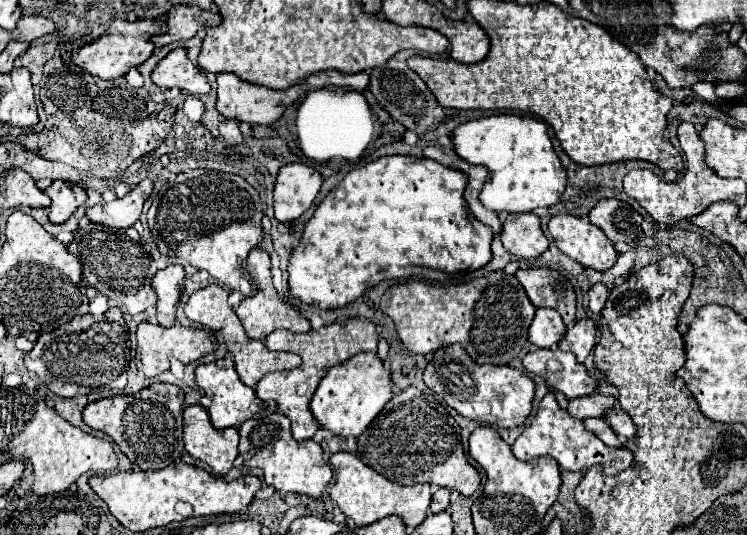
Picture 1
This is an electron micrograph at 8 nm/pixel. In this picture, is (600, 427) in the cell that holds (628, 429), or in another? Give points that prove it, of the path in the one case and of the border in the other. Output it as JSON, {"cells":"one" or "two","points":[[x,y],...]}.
{"cells":"two","points":[[605,416],[607,422],[611,424],[611,428],[614,428],[615,434],[617,434],[617,436],[620,436],[620,439],[623,441]]}

